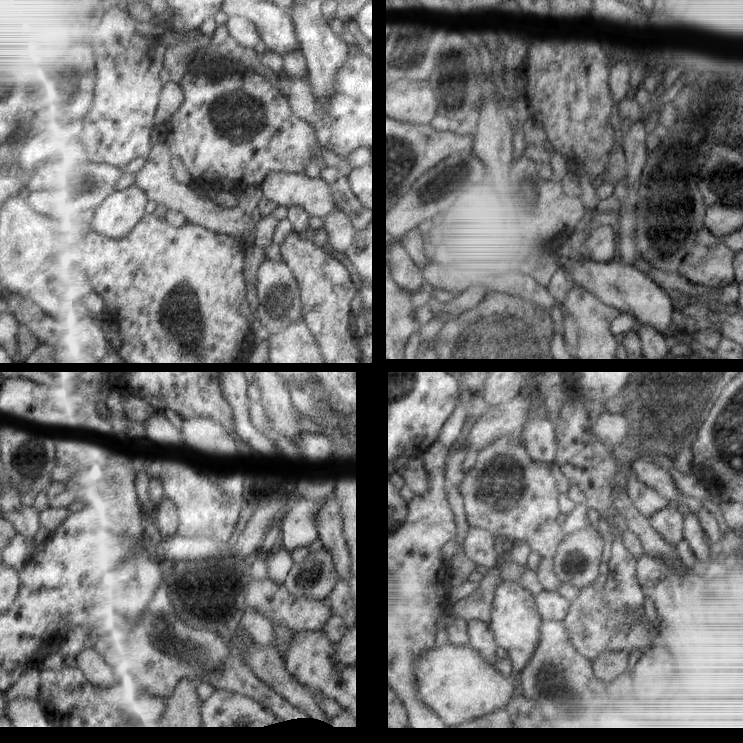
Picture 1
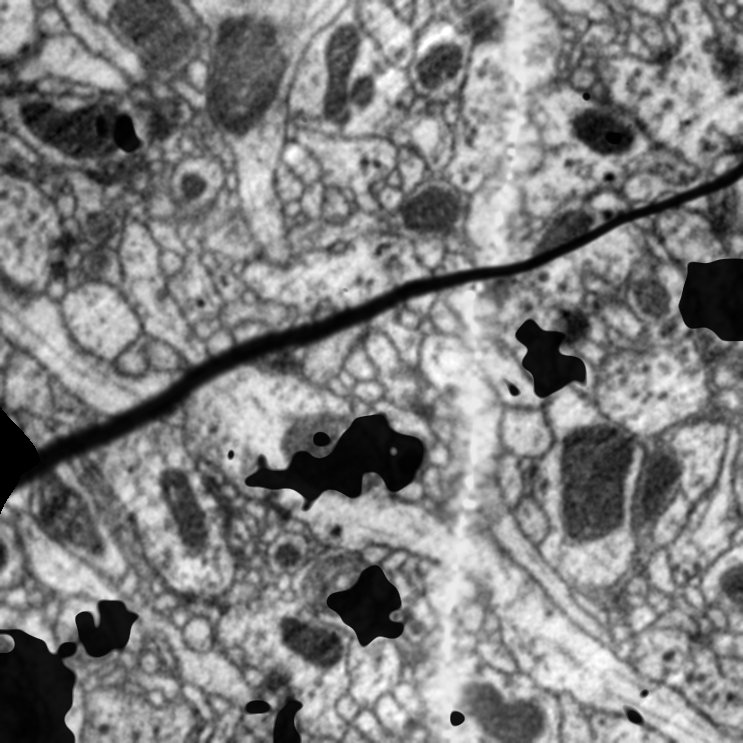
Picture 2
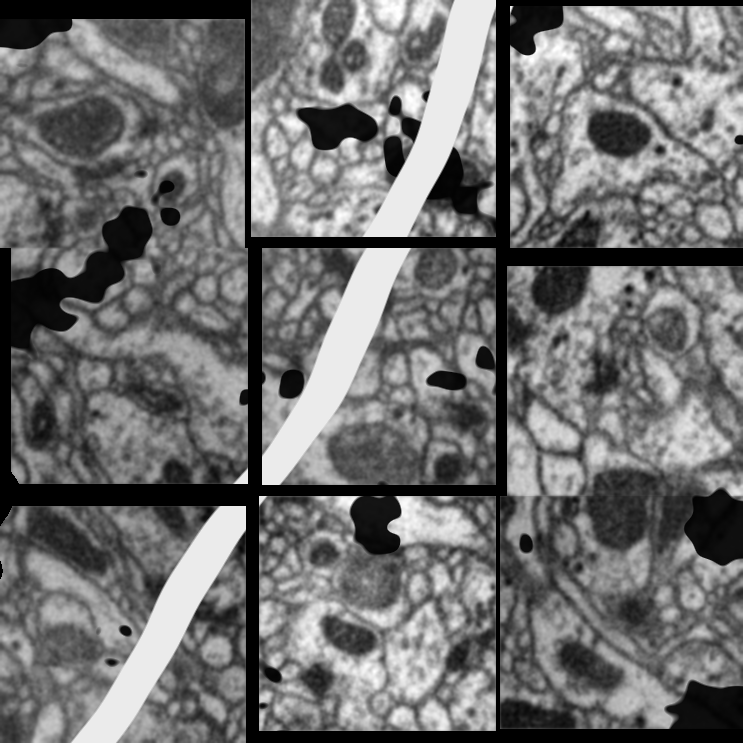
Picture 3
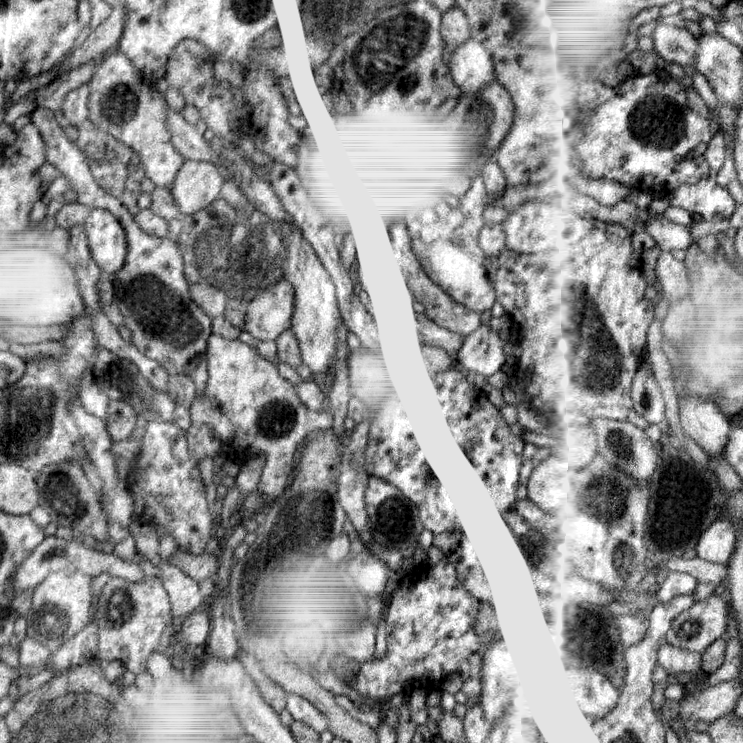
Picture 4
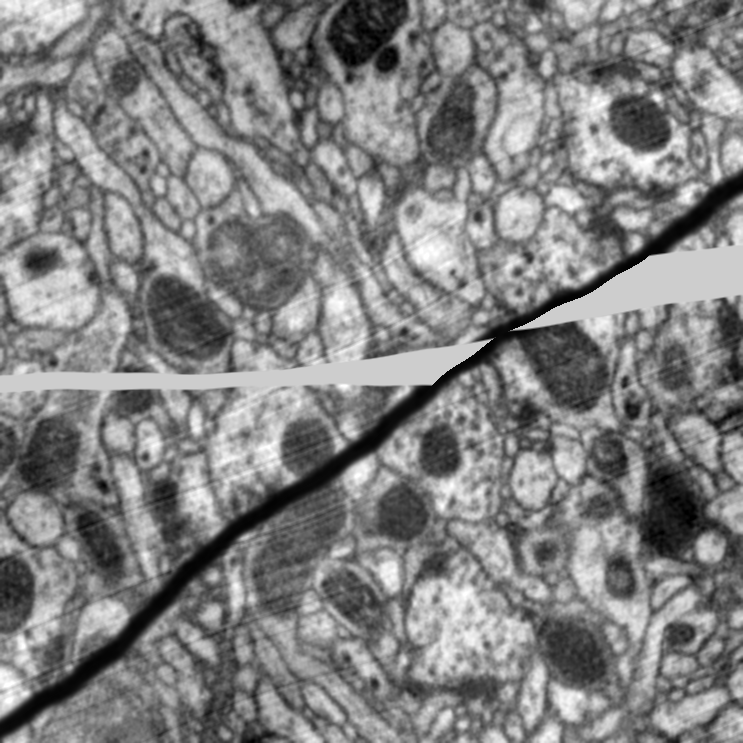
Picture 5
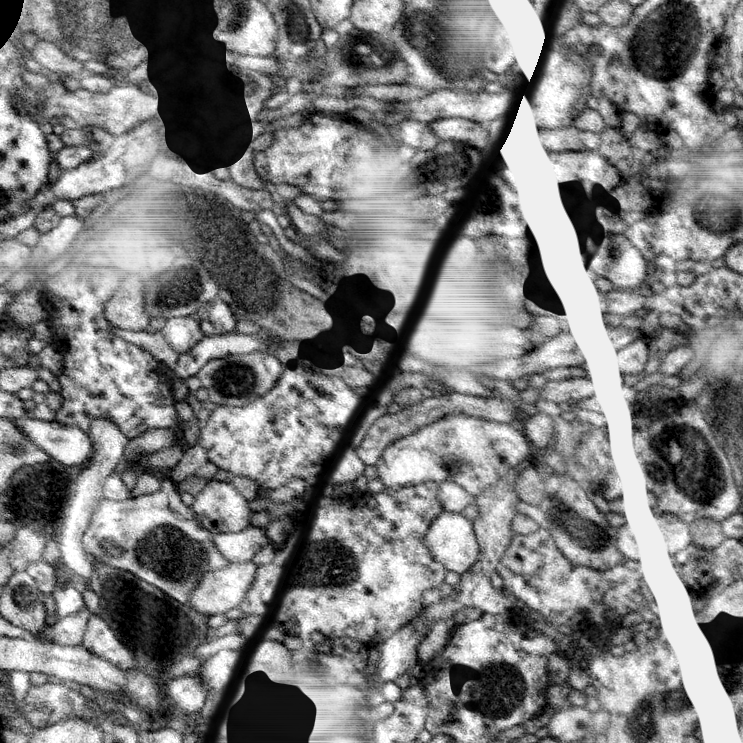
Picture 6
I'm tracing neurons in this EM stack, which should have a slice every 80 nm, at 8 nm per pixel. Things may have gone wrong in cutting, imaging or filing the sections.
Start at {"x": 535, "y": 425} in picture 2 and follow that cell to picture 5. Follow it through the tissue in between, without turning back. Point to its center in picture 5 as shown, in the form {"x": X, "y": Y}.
{"x": 534, "y": 479}

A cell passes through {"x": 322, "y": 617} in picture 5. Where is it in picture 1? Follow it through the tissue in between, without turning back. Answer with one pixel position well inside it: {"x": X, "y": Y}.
{"x": 709, "y": 266}

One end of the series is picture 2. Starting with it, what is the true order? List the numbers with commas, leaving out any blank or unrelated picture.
2, 3, 1, 6, 4, 5

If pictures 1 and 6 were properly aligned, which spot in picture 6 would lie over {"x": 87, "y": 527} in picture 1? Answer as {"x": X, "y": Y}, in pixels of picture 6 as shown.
{"x": 159, "y": 411}

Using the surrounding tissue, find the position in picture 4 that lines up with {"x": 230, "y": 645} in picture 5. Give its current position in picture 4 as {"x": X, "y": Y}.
{"x": 216, "y": 655}

